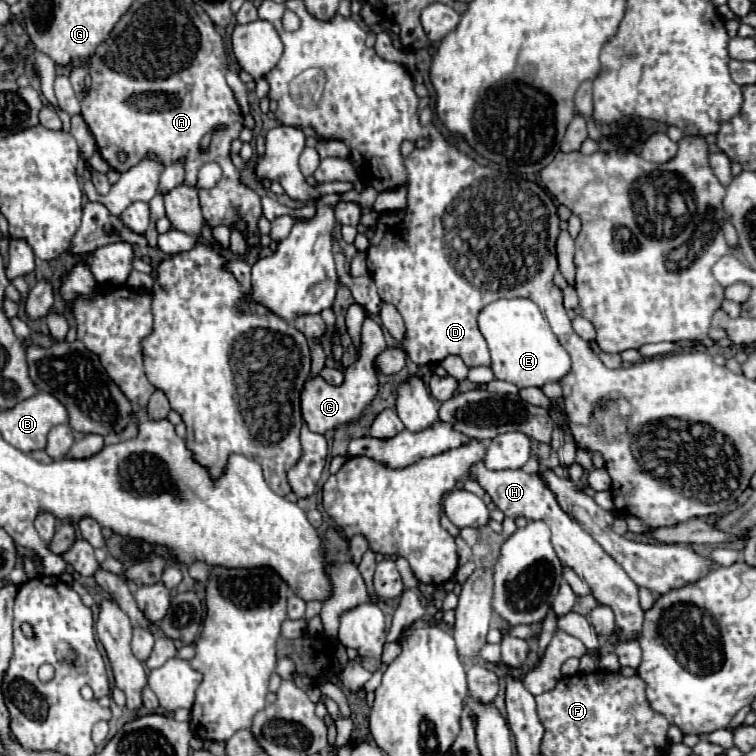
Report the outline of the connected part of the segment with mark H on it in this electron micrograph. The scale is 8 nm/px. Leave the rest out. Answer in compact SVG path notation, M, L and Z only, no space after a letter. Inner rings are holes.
M478 462L476 466L472 466L470 476L482 484L482 488L492 496L492 502L506 516L510 516L510 518L524 516L526 520L546 522L548 528L552 530L552 546L554 546L560 562L564 566L570 566L582 580L586 580L586 584L592 590L592 596L596 598L596 602L600 606L612 608L612 612L616 616L614 634L618 636L618 642L628 642L628 640L638 638L638 634L642 632L642 622L644 622L644 610L640 608L640 602L638 602L638 586L628 578L628 574L622 570L622 566L614 558L610 558L602 550L602 546L598 546L598 542L588 532L584 532L580 528L580 524L560 508L556 496L546 486L540 472L532 472L532 474L526 474L522 470L492 472L492 470L486 470L486 466L482 462Z

